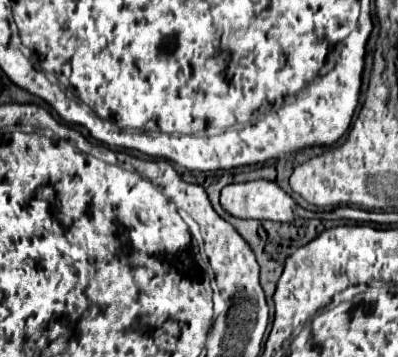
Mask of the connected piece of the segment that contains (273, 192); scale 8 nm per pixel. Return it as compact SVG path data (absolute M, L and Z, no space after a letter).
M245 181L231 183L221 191L221 205L227 213L241 219L271 219L293 221L297 203L275 181Z

